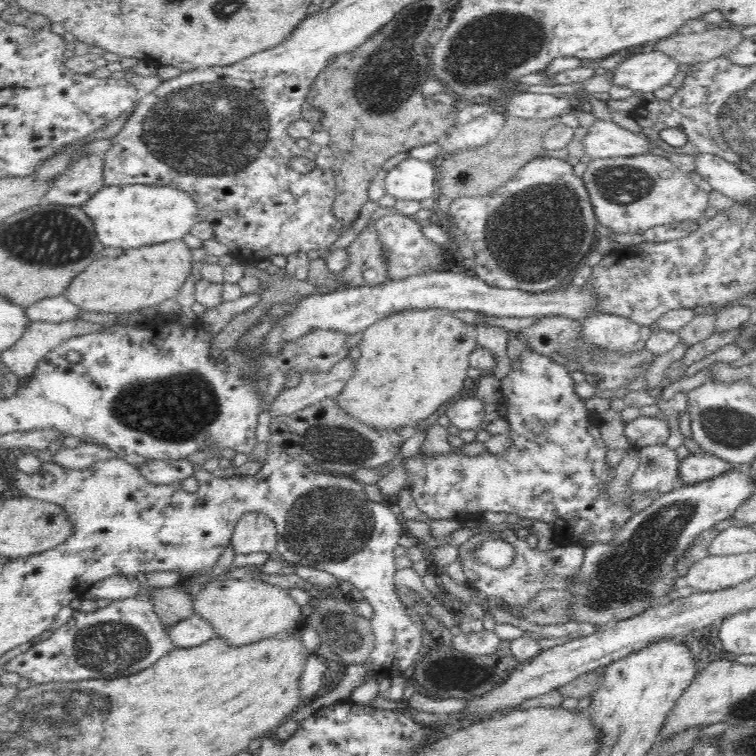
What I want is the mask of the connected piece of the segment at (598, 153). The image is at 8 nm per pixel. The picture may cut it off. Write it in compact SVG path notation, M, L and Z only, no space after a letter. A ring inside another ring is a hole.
M596 119L588 128L583 144L585 154L593 160L617 156L638 156L656 148L656 143L650 141L643 132L631 132L614 123L612 119Z

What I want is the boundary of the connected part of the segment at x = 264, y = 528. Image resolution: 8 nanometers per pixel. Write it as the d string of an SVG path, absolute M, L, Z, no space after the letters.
M246 513L236 523L231 538L235 554L266 552L271 556L277 550L276 523L262 513Z

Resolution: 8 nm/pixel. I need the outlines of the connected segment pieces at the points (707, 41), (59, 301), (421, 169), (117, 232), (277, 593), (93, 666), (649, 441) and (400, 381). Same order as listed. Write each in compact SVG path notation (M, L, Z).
M716 28L692 34L675 33L655 43L654 50L664 52L682 64L703 63L727 55L740 44L743 39L740 28L734 28Z
M64 294L39 300L25 308L29 322L66 322L78 318L81 311L78 306L66 300Z
M406 158L387 172L385 189L397 200L427 202L437 197L437 169L430 162Z
M118 185L102 187L82 205L94 218L96 234L104 246L140 248L146 244L162 244L180 240L196 224L199 210L194 199L177 188L158 185Z
M218 578L197 594L193 610L213 626L217 638L230 646L244 646L262 638L295 631L297 624L304 620L306 610L285 590L282 586L258 579Z
M144 585L132 598L112 600L108 606L94 612L76 611L47 640L18 654L2 668L18 673L31 684L113 679L136 674L176 649L153 611L152 599L149 587Z
M640 415L628 422L625 427L625 437L630 448L642 449L666 445L670 436L669 423L660 420L660 417Z
M442 308L412 309L386 316L362 332L358 345L362 356L357 360L355 374L336 400L355 420L379 430L418 424L450 399L464 394L469 382L470 353L478 347L476 327L456 317L455 311Z

